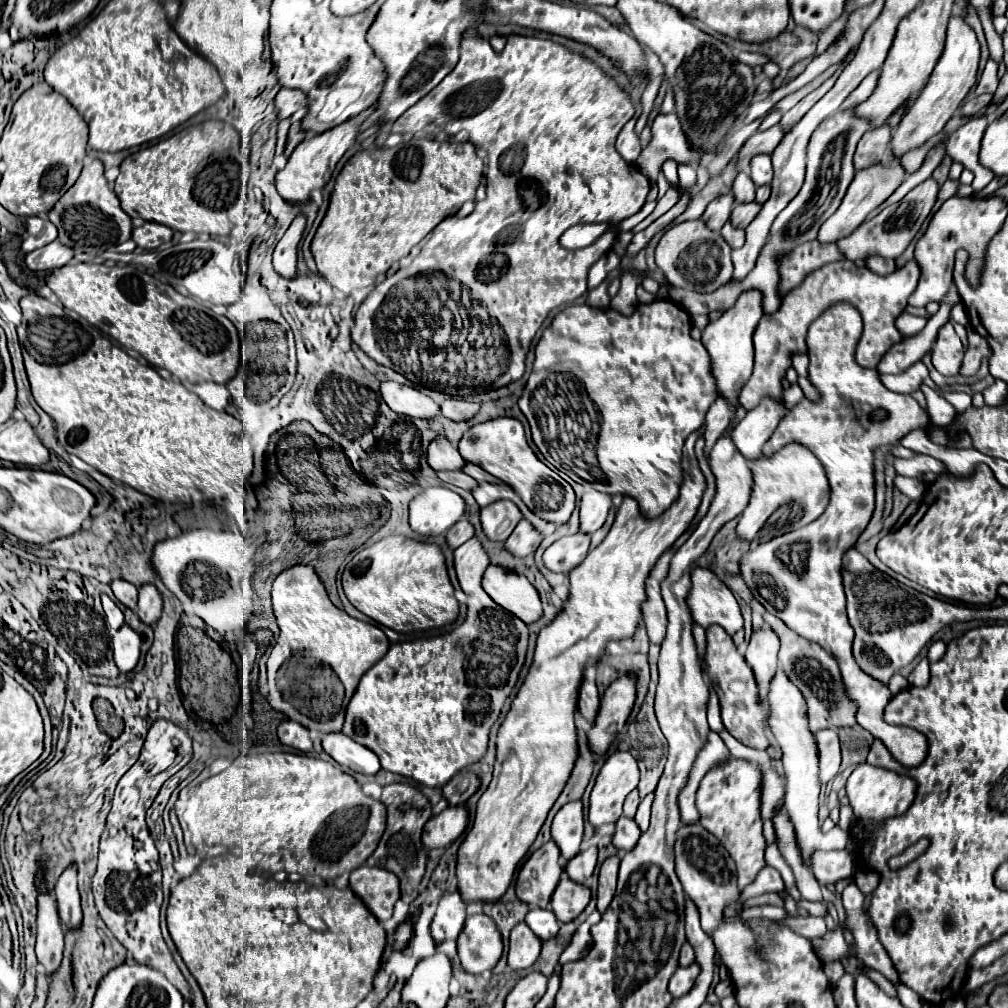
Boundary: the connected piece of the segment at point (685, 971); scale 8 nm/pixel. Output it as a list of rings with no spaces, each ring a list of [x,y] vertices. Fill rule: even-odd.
[[[693,962],[693,964],[687,966],[687,968],[679,966],[679,968],[675,970],[675,974],[671,976],[671,980],[669,980],[669,992],[671,992],[675,998],[687,994],[687,992],[691,990],[695,978],[699,976],[699,972],[701,972],[701,968],[699,968],[697,962]]]

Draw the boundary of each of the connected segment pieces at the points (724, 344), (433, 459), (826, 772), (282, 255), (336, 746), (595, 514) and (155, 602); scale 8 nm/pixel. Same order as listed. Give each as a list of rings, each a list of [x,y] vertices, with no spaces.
[[[745,292],[739,296],[733,308],[723,312],[723,316],[715,322],[709,322],[701,332],[701,344],[711,356],[711,376],[715,378],[717,396],[727,400],[731,406],[739,406],[739,390],[749,380],[753,368],[753,348],[751,348],[751,332],[755,324],[763,316],[761,296],[759,292]]]
[[[437,436],[431,440],[427,448],[427,462],[431,468],[437,468],[437,470],[461,470],[465,460],[445,436]]]
[[[821,730],[815,734],[815,742],[819,750],[819,784],[825,786],[839,772],[839,738],[833,730]]]
[[[299,214],[273,250],[273,268],[283,278],[293,278],[297,270],[297,244],[305,228],[305,216]]]
[[[337,732],[337,734],[325,734],[323,736],[323,750],[341,766],[347,766],[349,770],[361,772],[361,774],[377,774],[381,770],[379,758],[373,750],[367,746],[357,744],[349,736]]]
[[[587,490],[581,498],[581,532],[593,534],[595,530],[599,530],[605,524],[611,506],[613,504],[609,494]]]
[[[147,584],[139,588],[139,606],[137,606],[137,616],[143,624],[153,626],[161,618],[161,594],[157,592],[155,586]]]

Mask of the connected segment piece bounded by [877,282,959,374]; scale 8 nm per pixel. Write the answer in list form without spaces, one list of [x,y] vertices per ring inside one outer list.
[[[953,282],[947,296],[939,302],[939,312],[929,318],[927,326],[919,334],[915,334],[911,338],[903,338],[899,344],[891,346],[891,350],[881,358],[877,370],[881,374],[885,374],[885,372],[887,374],[901,374],[913,362],[921,360],[925,356],[925,352],[931,350],[931,344],[937,338],[939,326],[943,326],[949,320],[949,312],[957,302],[959,302],[959,296],[957,296],[957,286]]]

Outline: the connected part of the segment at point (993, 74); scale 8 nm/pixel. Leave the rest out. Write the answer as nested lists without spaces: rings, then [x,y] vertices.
[[[987,60],[985,64],[985,70],[981,74],[981,80],[975,88],[975,94],[981,94],[981,92],[995,92],[997,90],[997,84],[999,84],[999,76],[997,76],[997,62],[995,60]]]

